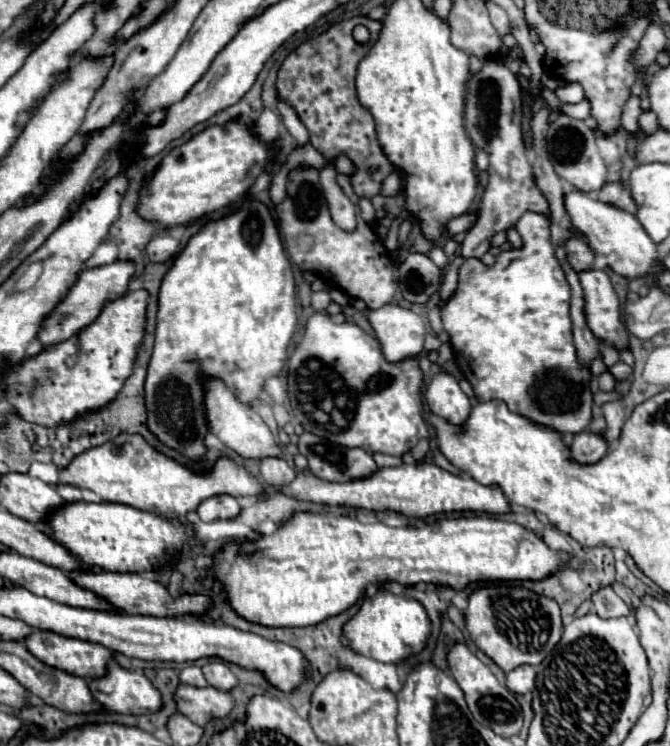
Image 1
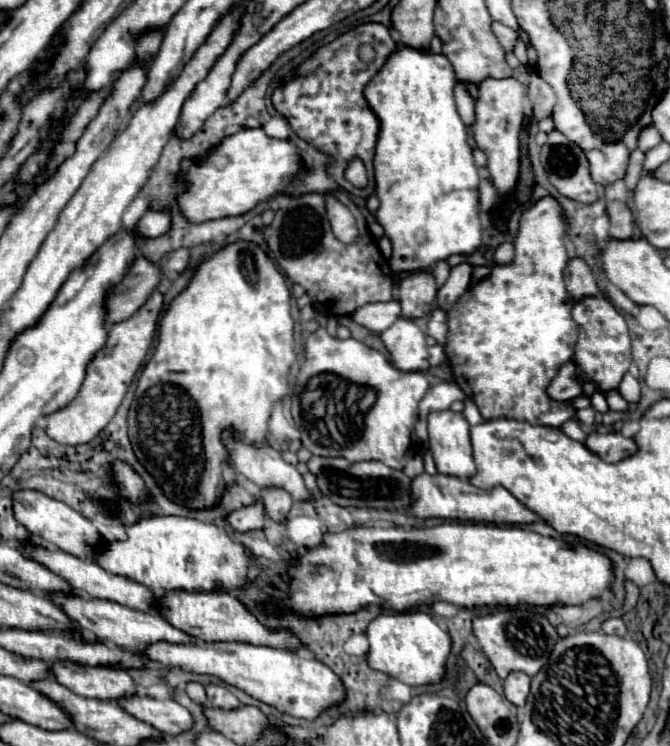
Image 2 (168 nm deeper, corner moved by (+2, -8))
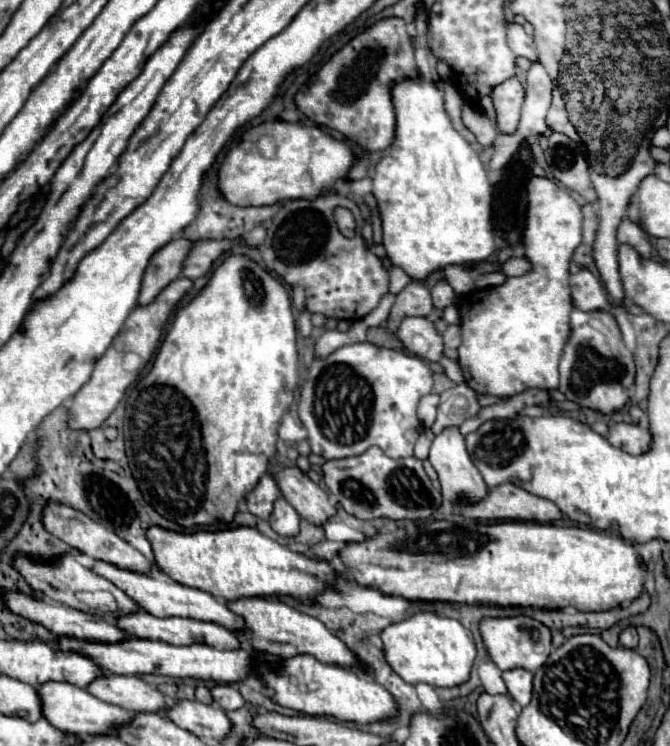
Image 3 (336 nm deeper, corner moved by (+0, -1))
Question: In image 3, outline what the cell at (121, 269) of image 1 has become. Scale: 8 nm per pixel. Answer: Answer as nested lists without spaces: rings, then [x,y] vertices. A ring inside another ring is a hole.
[[[177,237],[153,255],[145,271],[145,277],[143,277],[139,305],[151,303],[171,281],[175,281],[181,275],[183,263],[191,249],[193,249],[191,239]]]

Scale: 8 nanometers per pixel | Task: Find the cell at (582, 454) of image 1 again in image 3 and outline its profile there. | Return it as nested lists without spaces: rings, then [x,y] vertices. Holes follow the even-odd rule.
[[[617,423],[611,427],[609,443],[629,455],[643,455],[651,449],[651,433],[647,429],[641,429],[639,425]]]

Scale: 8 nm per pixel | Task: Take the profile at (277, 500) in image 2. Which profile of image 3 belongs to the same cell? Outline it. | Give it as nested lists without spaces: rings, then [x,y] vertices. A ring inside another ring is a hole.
[[[279,497],[275,501],[275,507],[273,507],[273,513],[269,517],[269,525],[271,529],[281,535],[281,537],[295,537],[299,533],[299,515],[295,513],[295,509],[283,499]]]

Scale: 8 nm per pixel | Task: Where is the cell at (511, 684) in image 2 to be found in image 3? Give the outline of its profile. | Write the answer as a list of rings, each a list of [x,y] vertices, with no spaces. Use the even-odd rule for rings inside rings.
[[[525,669],[505,671],[503,681],[513,701],[517,701],[521,707],[525,707],[531,701],[531,693],[533,693],[533,673],[531,671],[525,671]]]

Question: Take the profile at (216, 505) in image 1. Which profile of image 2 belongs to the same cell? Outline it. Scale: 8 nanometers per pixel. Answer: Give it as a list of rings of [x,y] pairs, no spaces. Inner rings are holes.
[[[257,500],[257,504],[253,506],[231,510],[227,514],[227,526],[231,532],[247,532],[247,530],[263,528],[263,514],[265,514],[263,504],[261,500]]]

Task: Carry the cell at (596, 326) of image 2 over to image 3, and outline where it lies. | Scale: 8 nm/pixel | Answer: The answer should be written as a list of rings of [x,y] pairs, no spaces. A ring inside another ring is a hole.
[[[573,309],[569,325],[571,337],[563,347],[559,363],[559,391],[567,401],[603,415],[621,411],[629,403],[629,391],[635,383],[635,361],[633,353],[623,343],[615,317],[607,311],[585,313]]]

